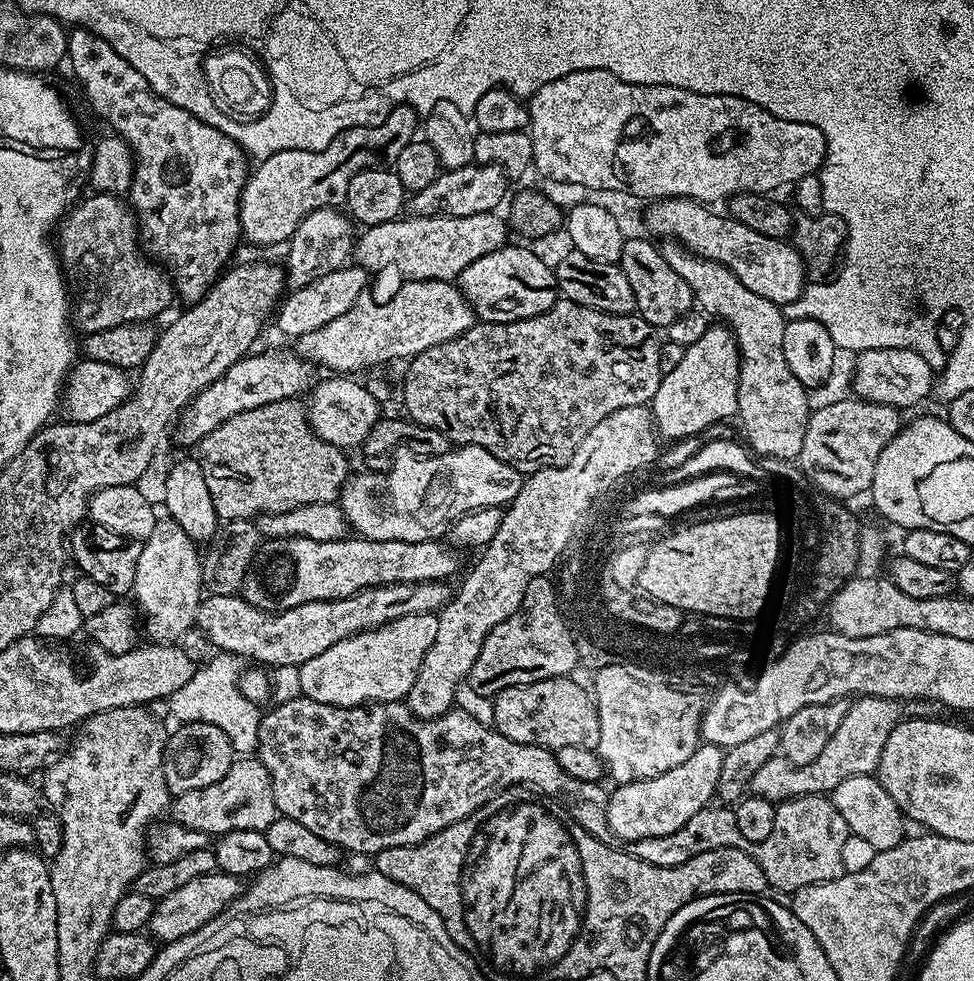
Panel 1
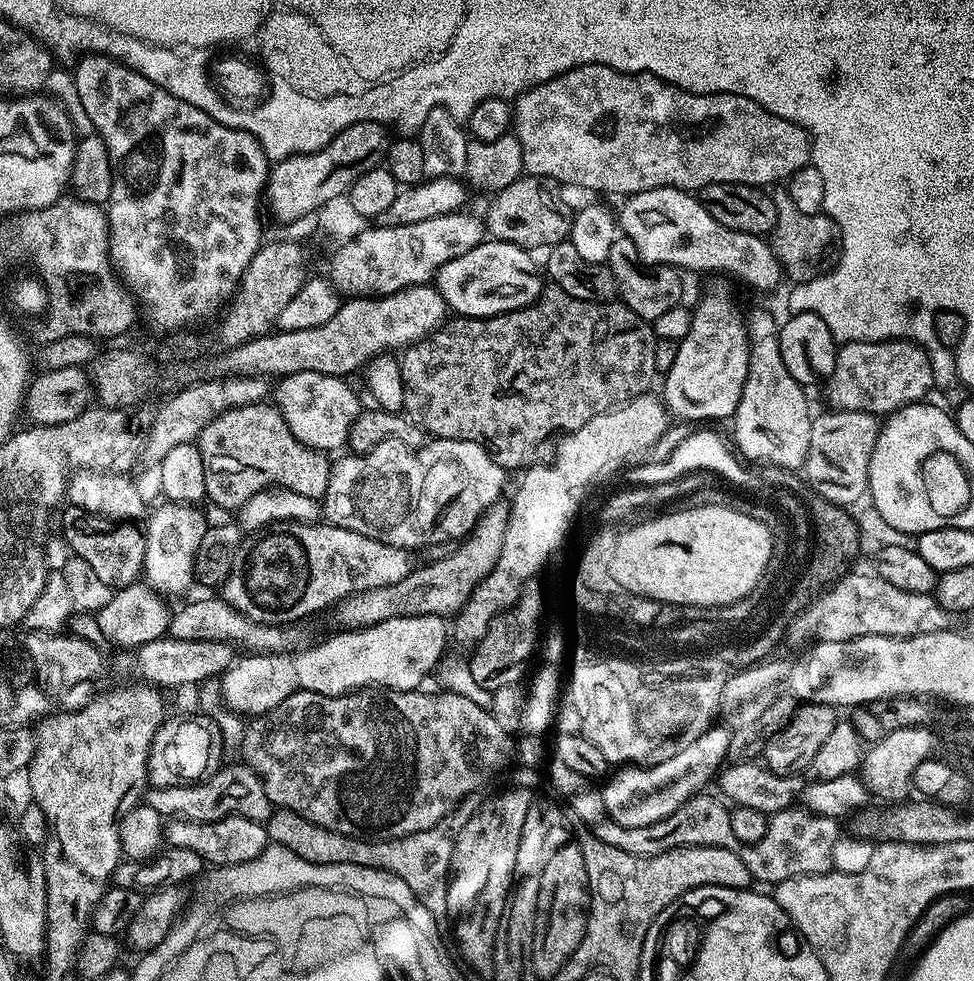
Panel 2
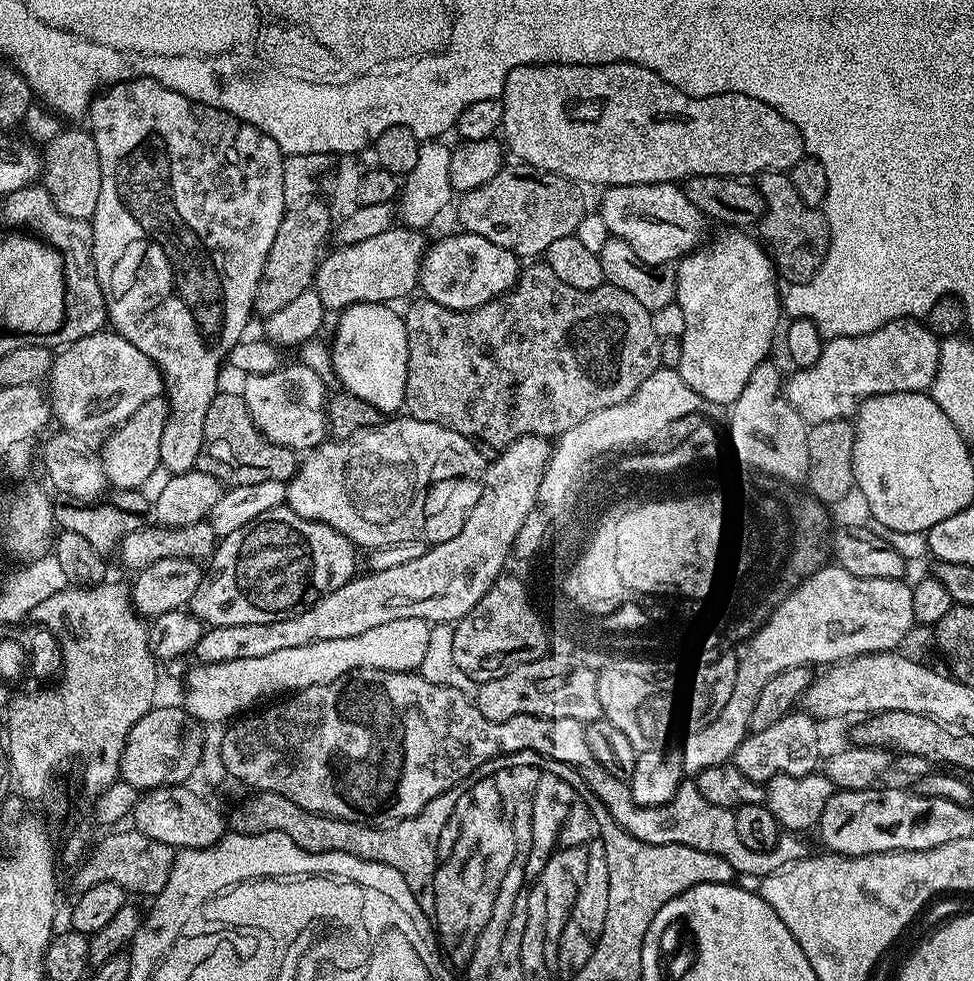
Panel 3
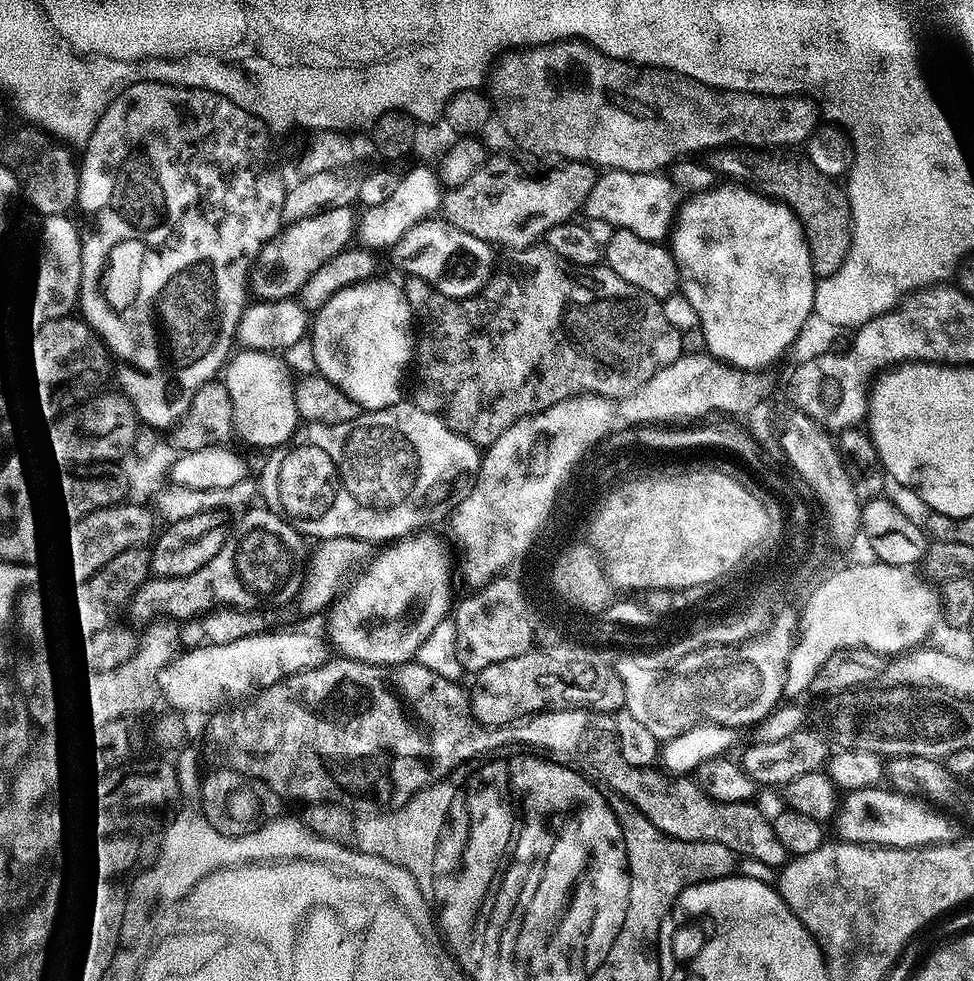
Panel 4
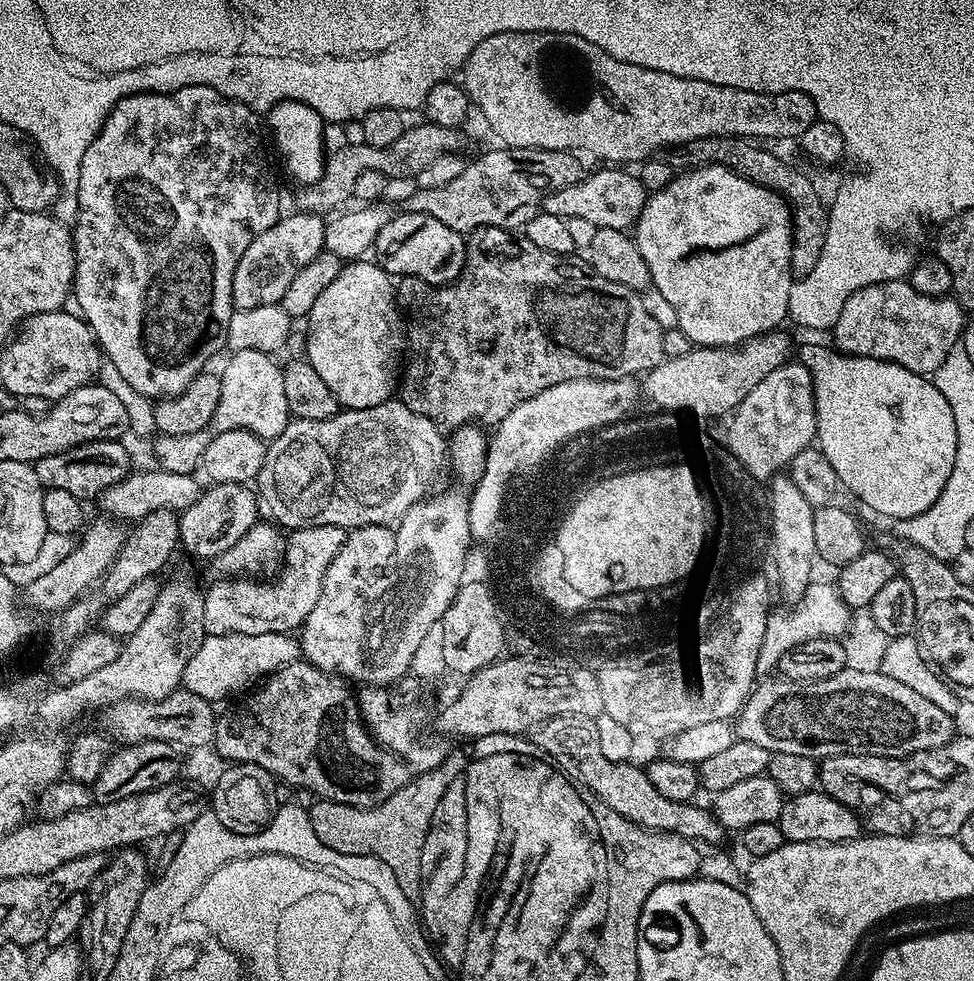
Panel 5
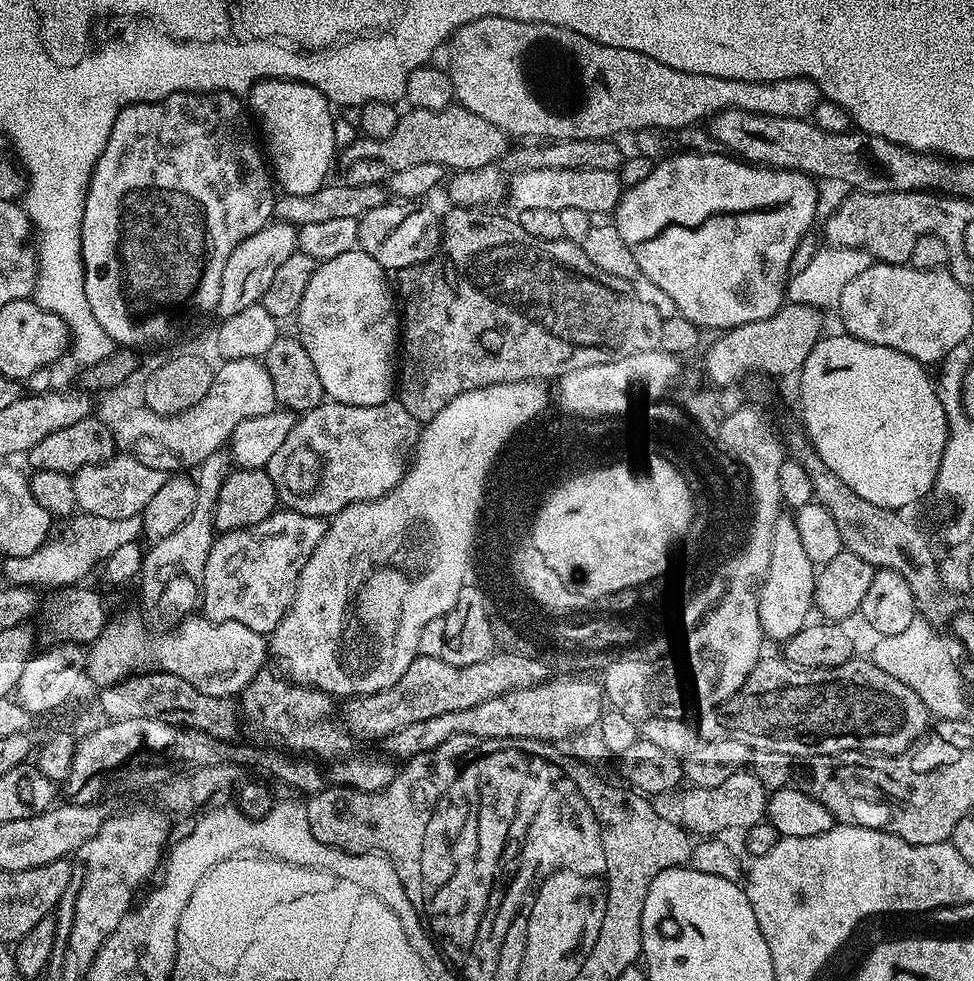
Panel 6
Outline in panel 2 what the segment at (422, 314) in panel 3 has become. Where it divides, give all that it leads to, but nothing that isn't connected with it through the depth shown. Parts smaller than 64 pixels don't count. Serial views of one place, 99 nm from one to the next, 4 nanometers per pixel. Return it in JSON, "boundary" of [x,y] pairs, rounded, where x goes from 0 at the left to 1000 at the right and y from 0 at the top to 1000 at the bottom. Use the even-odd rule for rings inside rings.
{"boundary":[[[563,292],[554,299],[550,308],[542,314],[516,318],[510,322],[468,322],[453,330],[448,337],[440,339],[435,346],[418,352],[410,364],[413,389],[415,390],[414,419],[436,441],[444,440],[439,442],[445,445],[454,449],[477,449],[478,451],[494,453],[512,477],[537,479],[555,472],[557,465],[554,464],[557,463],[559,452],[563,448],[566,450],[572,442],[591,442],[595,435],[612,423],[627,420],[633,414],[643,412],[653,404],[664,401],[670,394],[668,393],[669,386],[675,386],[676,383],[672,375],[675,346],[676,344],[670,338],[668,329],[660,326],[655,320],[651,320],[651,316],[647,316],[640,308],[625,308],[622,310],[602,308],[598,304],[585,304],[585,300],[581,300],[581,296]]]}

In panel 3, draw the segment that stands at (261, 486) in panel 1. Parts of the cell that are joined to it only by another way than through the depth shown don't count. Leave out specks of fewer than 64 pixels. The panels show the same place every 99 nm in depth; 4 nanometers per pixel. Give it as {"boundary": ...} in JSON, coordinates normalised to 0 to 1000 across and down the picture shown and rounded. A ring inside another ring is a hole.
{"boundary":[[[223,399],[222,405],[216,410],[216,418],[211,418],[211,430],[209,431],[209,460],[211,469],[219,473],[221,484],[227,487],[233,485],[246,485],[247,490],[258,491],[261,489],[291,489],[300,488],[306,476],[306,465],[301,458],[291,457],[287,453],[277,451],[265,438],[257,418],[253,414],[249,403],[238,400]]]}

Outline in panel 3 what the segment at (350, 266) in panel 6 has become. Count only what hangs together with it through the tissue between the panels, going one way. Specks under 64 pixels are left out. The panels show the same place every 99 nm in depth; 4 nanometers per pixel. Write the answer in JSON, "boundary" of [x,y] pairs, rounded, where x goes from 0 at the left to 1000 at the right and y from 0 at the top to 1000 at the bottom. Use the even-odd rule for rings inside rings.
{"boundary":[[[364,310],[352,315],[345,326],[345,339],[341,343],[341,375],[349,386],[348,394],[360,404],[380,410],[391,422],[407,422],[415,416],[417,381],[419,380],[419,337],[415,323],[398,310]]]}

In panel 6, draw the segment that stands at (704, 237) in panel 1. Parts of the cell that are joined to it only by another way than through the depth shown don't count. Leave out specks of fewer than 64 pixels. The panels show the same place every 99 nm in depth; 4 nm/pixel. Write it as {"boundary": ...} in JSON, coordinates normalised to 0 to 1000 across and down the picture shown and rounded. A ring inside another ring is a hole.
{"boundary":[[[543,171],[534,173],[525,180],[522,195],[520,197],[521,207],[526,207],[531,217],[536,214],[569,214],[576,216],[582,213],[594,213],[612,218],[612,216],[631,217],[637,209],[639,189],[636,178],[626,173],[581,173],[580,171]]]}

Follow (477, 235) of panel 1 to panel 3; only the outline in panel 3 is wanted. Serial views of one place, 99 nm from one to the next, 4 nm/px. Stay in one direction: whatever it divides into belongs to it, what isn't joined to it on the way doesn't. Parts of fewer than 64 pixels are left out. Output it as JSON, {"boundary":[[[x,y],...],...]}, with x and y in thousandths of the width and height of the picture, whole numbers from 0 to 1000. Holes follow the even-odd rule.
{"boundary":[[[403,230],[384,243],[372,247],[345,251],[341,258],[334,260],[325,268],[322,278],[322,296],[331,304],[334,315],[352,316],[364,310],[398,310],[411,306],[414,302],[422,303],[428,297],[431,284],[431,268],[435,265],[437,248],[434,235],[418,230]]]}

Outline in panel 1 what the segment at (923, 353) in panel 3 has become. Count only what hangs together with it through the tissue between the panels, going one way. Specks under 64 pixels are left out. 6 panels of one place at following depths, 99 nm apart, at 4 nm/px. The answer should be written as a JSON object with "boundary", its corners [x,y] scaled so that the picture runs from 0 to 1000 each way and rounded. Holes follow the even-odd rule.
{"boundary":[[[889,357],[879,364],[879,379],[873,392],[874,399],[885,408],[909,412],[921,418],[936,416],[949,408],[959,396],[959,378],[953,372],[953,363],[938,357]]]}

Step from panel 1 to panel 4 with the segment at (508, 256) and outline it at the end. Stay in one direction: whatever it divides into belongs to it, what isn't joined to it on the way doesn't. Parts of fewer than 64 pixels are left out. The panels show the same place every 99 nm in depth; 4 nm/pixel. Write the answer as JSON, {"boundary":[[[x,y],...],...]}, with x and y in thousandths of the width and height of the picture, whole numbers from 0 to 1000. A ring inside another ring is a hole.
{"boundary":[[[440,222],[421,230],[421,234],[417,234],[417,239],[413,239],[413,243],[409,243],[409,247],[400,254],[400,260],[407,264],[408,271],[415,279],[433,283],[433,287],[467,306],[477,306],[479,302],[488,302],[497,295],[497,291],[507,280],[505,257],[506,250],[500,249],[495,243],[487,243],[487,239],[478,239],[478,234],[470,234],[455,222]]]}

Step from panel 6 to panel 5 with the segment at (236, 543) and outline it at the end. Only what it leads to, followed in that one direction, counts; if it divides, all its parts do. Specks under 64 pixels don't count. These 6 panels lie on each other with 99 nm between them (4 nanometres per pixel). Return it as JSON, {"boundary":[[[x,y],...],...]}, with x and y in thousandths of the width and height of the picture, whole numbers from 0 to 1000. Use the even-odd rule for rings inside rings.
{"boundary":[[[322,536],[321,538],[305,538],[299,543],[299,545],[295,547],[292,561],[292,573],[282,589],[276,590],[274,593],[267,589],[226,589],[223,590],[223,595],[218,595],[215,599],[211,599],[211,602],[209,603],[209,617],[207,618],[207,640],[213,647],[236,648],[240,644],[243,644],[244,646],[253,646],[254,648],[257,646],[285,646],[286,644],[300,646],[311,637],[312,632],[318,626],[318,622],[322,622],[323,616],[326,615],[326,608],[331,606],[333,586],[339,577],[339,573],[343,573],[347,561],[351,561],[355,542],[354,539],[348,538],[347,536]]]}

